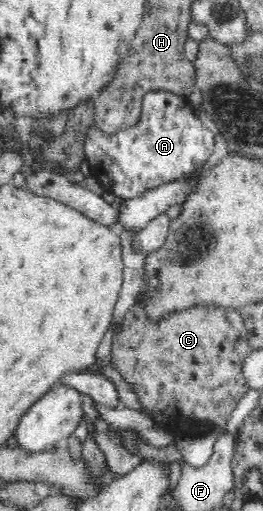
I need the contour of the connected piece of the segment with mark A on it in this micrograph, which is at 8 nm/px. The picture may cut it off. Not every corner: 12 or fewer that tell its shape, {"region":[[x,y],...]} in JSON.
{"region":[[144,94],[138,125],[84,139],[91,176],[130,200],[196,172],[216,134],[187,97]]}

